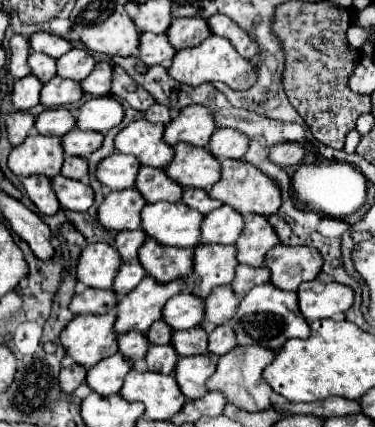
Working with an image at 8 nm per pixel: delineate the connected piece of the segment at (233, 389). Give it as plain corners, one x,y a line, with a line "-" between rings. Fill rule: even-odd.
247,345
247,347
235,347
233,351
225,353
217,361
217,371
211,375
207,381
207,387
213,391
221,391
227,395
227,401
245,409
245,411
263,411
271,405
271,395
273,389
267,385
263,379
263,369
275,359
275,351
269,347
259,347
259,345

